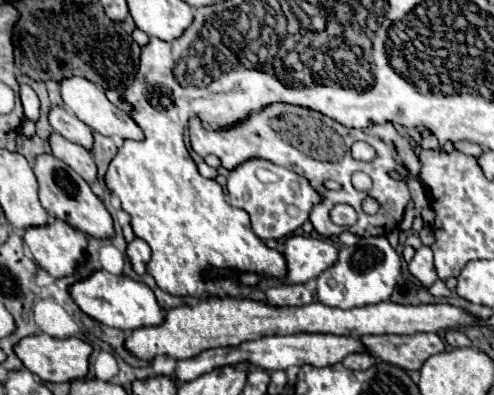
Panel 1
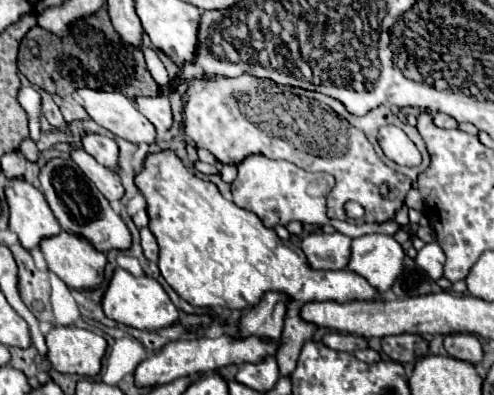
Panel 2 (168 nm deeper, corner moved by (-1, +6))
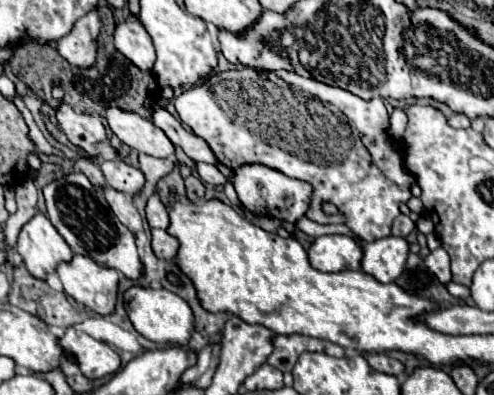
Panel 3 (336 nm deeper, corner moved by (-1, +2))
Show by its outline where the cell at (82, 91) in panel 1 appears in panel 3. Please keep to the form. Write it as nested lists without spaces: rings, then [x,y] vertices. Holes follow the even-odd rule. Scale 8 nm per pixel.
[[[110,106],[102,114],[110,126],[110,130],[130,148],[156,156],[156,158],[170,158],[174,156],[174,146],[166,138],[166,134],[156,128],[150,120],[122,110],[118,106]]]

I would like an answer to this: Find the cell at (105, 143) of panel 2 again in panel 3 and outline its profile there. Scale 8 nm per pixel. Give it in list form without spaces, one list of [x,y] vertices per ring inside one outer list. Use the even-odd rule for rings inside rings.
[[[116,158],[116,160],[102,160],[100,162],[100,170],[106,178],[106,184],[122,190],[126,194],[138,194],[142,184],[144,184],[144,174],[138,168],[132,168],[130,164],[126,164],[124,160]]]

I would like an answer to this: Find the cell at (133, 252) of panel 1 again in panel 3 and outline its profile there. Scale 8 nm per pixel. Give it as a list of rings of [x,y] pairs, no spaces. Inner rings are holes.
[[[152,230],[152,250],[154,250],[156,258],[172,260],[176,256],[178,242],[176,242],[176,238],[168,236],[166,230]]]

